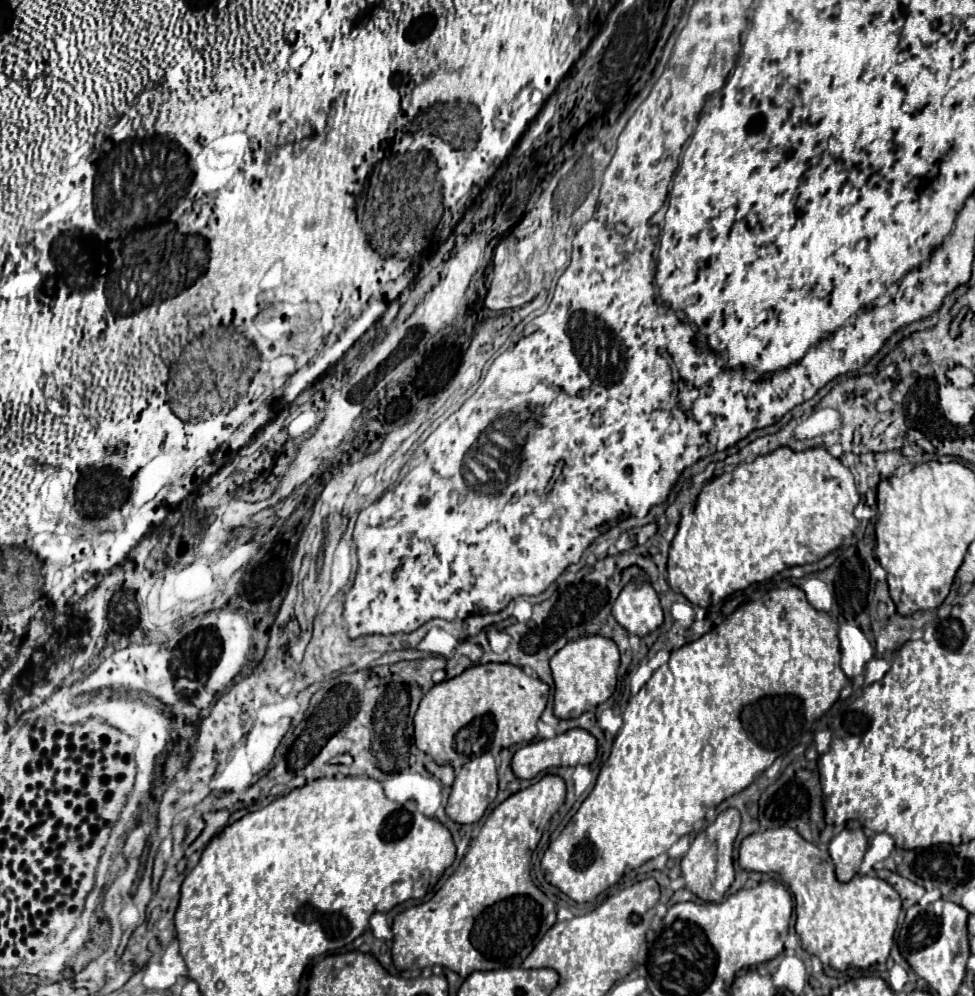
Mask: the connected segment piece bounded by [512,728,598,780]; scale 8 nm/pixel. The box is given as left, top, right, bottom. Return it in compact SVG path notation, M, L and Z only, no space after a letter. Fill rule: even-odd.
M572 728L564 734L558 734L554 738L548 738L548 740L534 740L532 744L526 744L522 748L516 750L514 758L512 758L512 770L518 778L524 778L524 780L530 780L534 778L536 774L540 774L542 770L550 768L550 766L576 766L576 764L590 764L594 758L596 758L596 748L598 748L598 742L596 738L582 730L582 728Z

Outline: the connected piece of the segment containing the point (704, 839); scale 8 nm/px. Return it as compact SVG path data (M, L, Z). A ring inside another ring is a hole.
M728 808L718 814L718 818L704 830L700 832L694 842L690 844L690 850L680 862L682 876L686 880L686 888L694 892L698 898L706 902L716 902L722 900L724 894L728 892L730 884L734 882L734 860L732 860L732 850L734 850L734 840L740 828L740 812L736 808Z

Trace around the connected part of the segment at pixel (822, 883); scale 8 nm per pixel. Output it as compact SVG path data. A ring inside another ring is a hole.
M788 826L744 838L738 862L744 870L776 872L790 886L796 898L796 934L810 956L820 958L834 970L886 962L902 912L902 900L886 880L856 874L848 882L838 882L830 854Z

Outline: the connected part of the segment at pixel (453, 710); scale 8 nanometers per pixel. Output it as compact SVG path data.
M474 664L460 676L432 686L414 716L416 746L438 764L452 764L460 770L472 756L488 750L502 750L510 744L532 742L550 688L540 678L528 676L514 664Z

